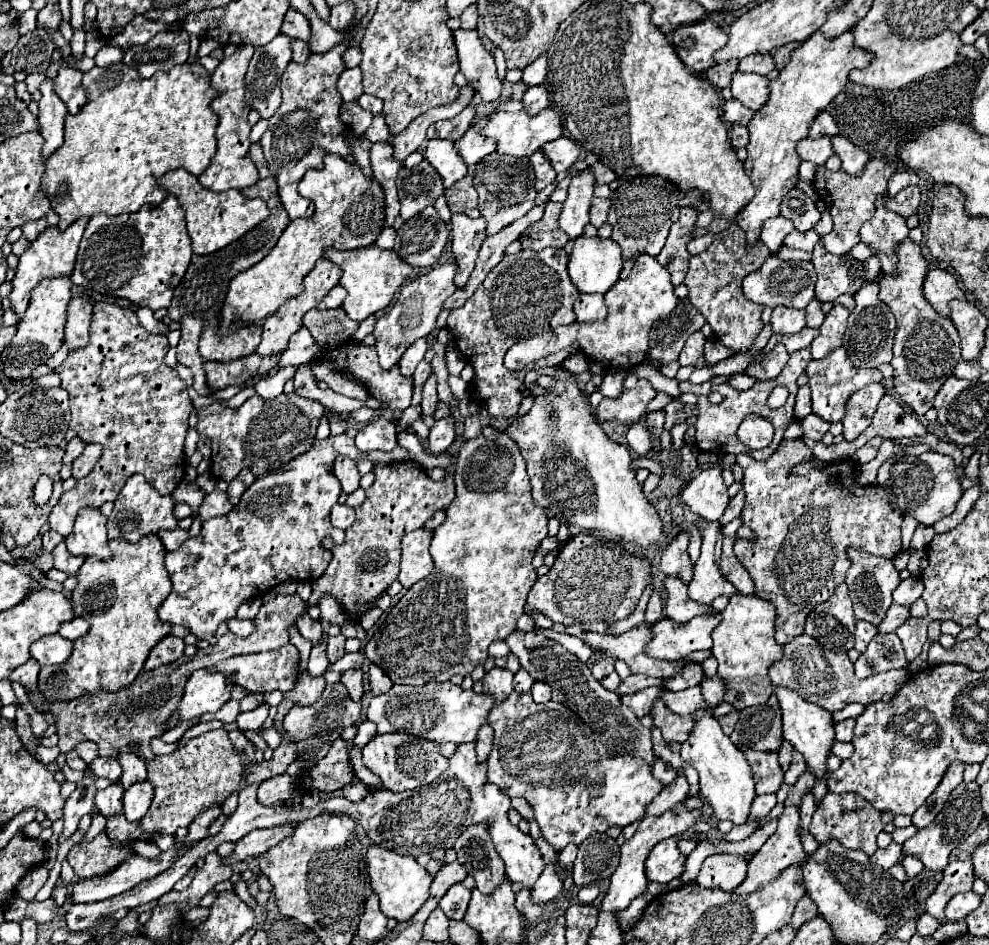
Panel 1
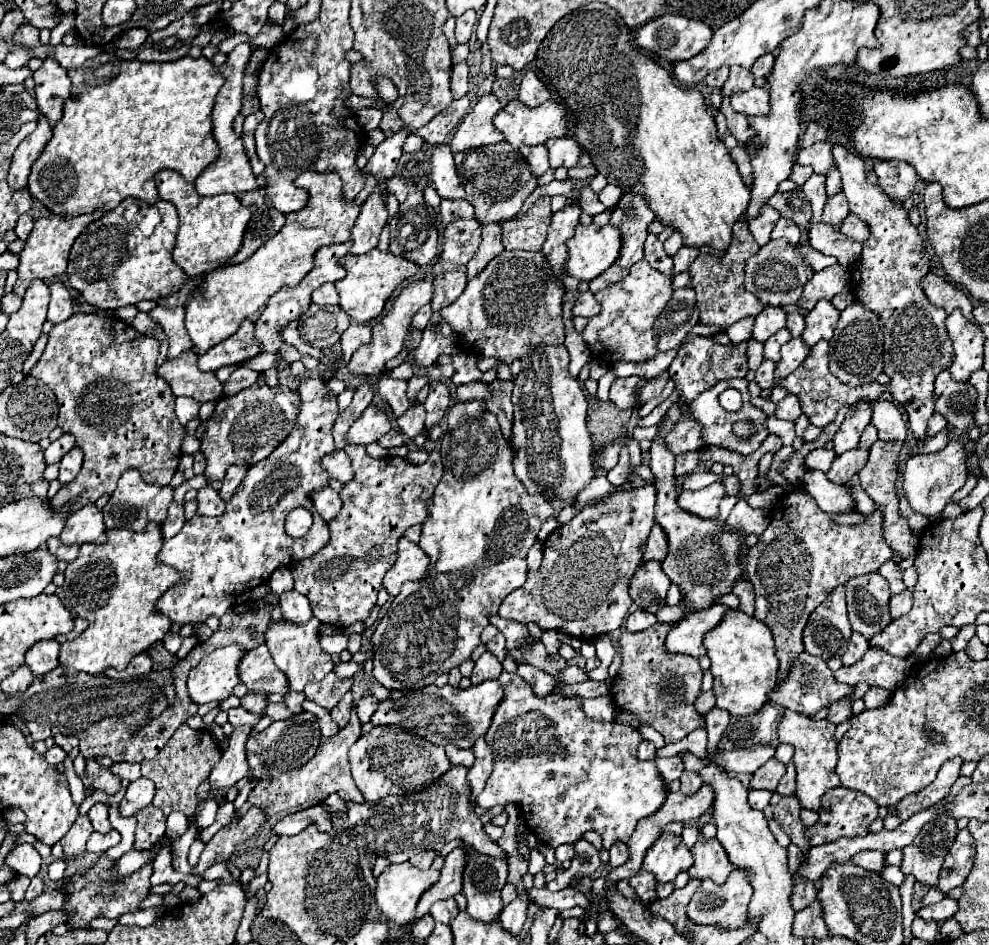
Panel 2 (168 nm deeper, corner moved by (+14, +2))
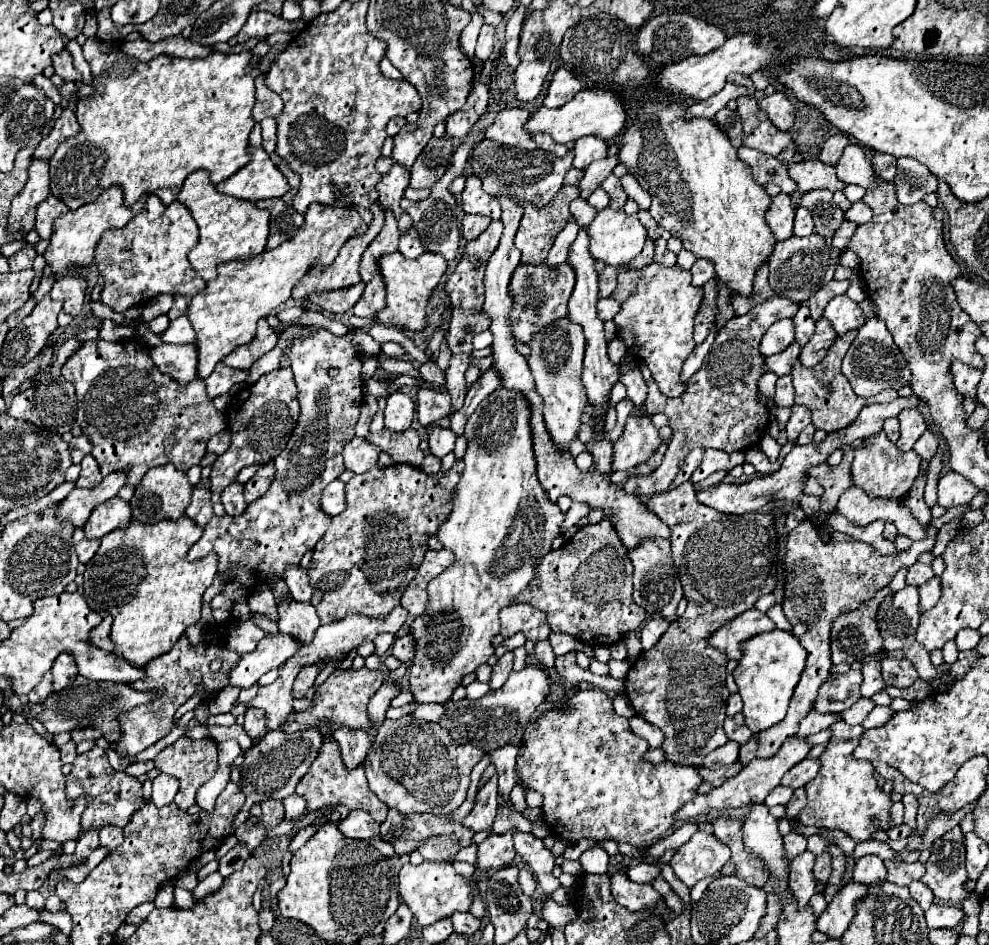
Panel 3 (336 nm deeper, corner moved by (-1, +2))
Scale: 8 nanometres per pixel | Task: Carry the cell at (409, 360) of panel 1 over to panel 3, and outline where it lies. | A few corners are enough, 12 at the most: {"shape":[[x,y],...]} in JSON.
{"shape":[[427,362],[419,368],[423,380],[445,384],[445,372]]}

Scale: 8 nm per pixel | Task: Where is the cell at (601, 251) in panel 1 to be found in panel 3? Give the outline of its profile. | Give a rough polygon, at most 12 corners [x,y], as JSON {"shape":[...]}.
{"shape":[[611,206],[587,234],[591,256],[629,264],[647,240],[637,214]]}

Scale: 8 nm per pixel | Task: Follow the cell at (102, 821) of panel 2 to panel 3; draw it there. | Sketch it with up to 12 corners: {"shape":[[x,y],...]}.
{"shape":[[103,828],[101,846],[113,852],[123,844],[121,828]]}

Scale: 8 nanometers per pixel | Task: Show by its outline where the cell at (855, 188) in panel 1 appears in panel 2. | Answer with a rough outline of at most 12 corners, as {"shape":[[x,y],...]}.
{"shape":[[844,194],[828,196],[822,222],[832,224],[838,232],[848,208]]}

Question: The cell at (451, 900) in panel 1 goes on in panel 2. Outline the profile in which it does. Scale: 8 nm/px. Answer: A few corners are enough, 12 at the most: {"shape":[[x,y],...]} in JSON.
{"shape":[[454,898],[432,904],[430,914],[436,922],[448,924],[458,912]]}

